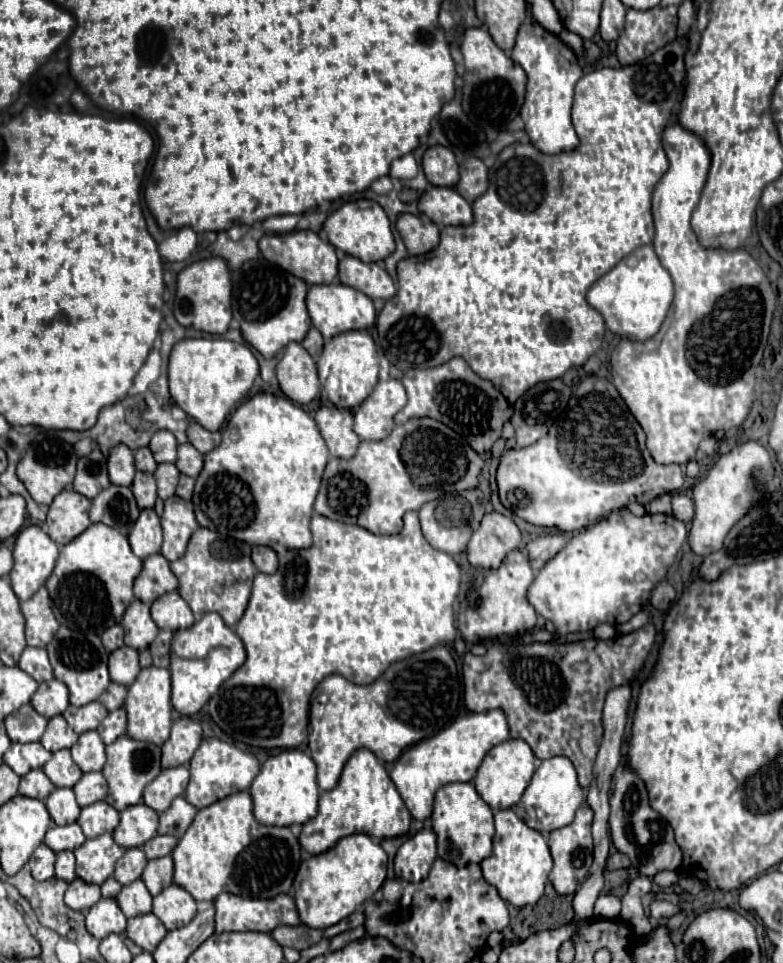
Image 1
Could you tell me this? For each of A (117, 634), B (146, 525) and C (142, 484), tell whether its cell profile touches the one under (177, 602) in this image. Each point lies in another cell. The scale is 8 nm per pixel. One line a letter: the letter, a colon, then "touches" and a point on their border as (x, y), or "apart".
A: apart
B: apart
C: apart

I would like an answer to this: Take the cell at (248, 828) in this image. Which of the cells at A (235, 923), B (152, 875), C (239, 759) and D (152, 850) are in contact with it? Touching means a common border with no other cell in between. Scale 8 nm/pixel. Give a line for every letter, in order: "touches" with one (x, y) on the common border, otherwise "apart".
A: touches (249, 897)
B: touches (173, 867)
C: touches (222, 799)
D: touches (175, 846)

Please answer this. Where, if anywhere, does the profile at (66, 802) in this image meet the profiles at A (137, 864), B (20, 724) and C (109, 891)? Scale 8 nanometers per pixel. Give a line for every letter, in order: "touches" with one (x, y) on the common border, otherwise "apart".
A: apart
B: apart
C: apart

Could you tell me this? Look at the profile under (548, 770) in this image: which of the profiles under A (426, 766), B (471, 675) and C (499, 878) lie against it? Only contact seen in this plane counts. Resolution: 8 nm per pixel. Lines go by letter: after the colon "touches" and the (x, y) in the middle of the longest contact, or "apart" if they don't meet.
A: apart
B: touches (571, 763)
C: touches (527, 824)

